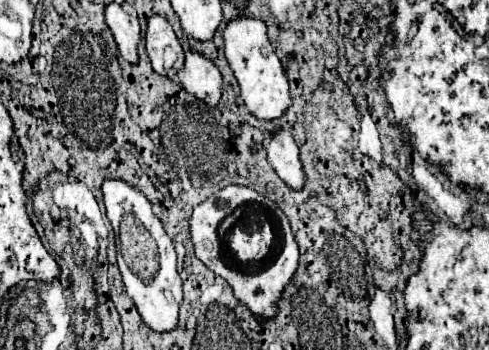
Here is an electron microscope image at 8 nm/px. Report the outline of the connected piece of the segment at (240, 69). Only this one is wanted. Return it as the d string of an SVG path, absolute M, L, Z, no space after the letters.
M248 17L230 21L224 31L224 51L226 51L226 59L228 59L236 79L240 83L242 99L244 99L248 111L262 121L274 121L274 119L282 117L284 111L292 105L290 83L288 83L286 71L282 67L280 59L276 57L270 41L268 41L264 21L248 19Z

